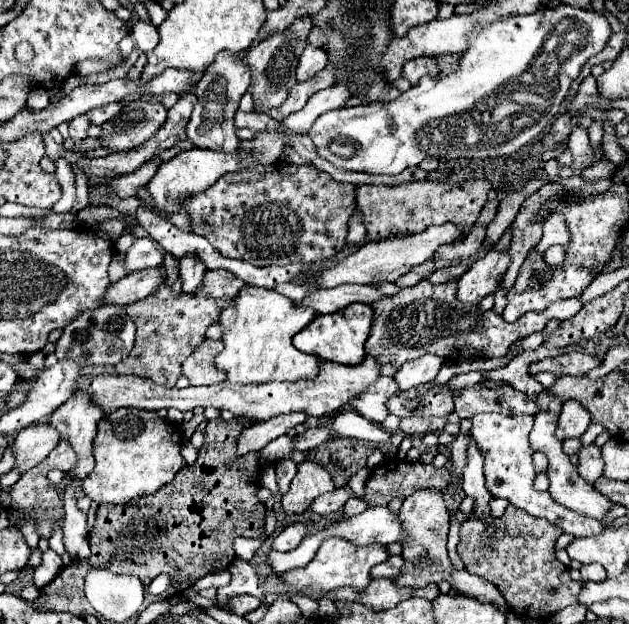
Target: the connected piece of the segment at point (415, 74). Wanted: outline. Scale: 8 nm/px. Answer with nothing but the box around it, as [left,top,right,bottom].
[403,57,439,85]

